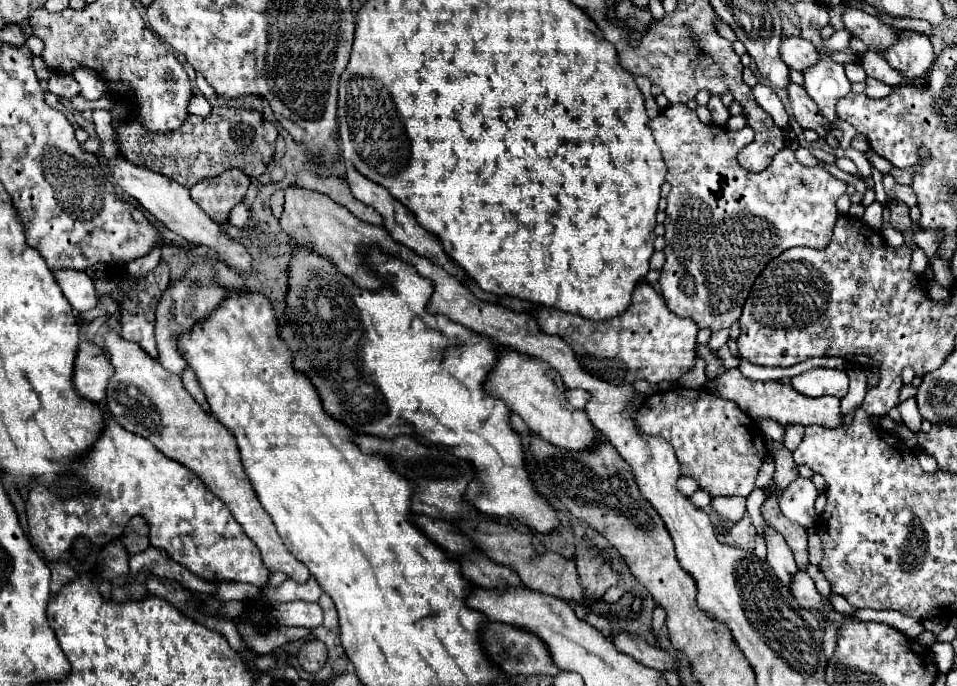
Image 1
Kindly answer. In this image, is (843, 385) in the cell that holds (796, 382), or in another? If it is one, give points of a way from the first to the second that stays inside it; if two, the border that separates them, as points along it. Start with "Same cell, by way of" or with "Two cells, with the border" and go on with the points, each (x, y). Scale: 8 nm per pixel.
Same cell, by way of (819, 384)

